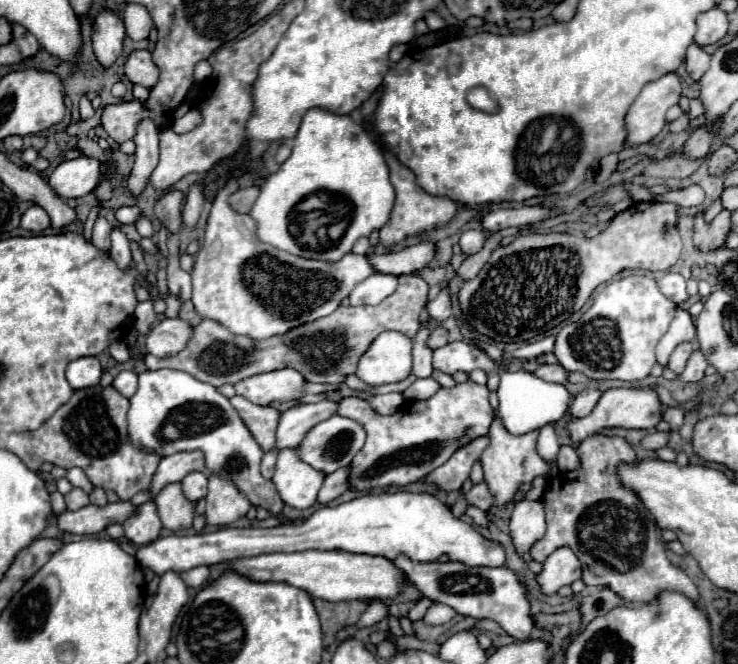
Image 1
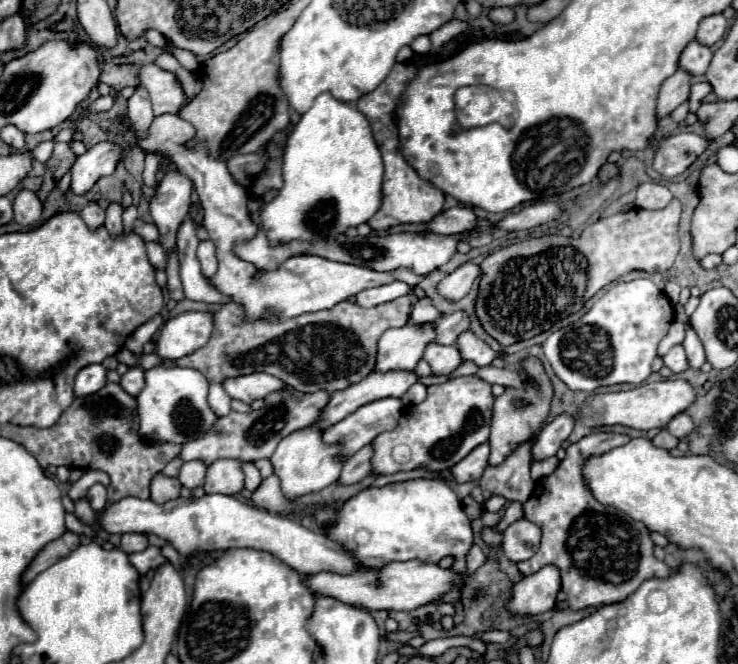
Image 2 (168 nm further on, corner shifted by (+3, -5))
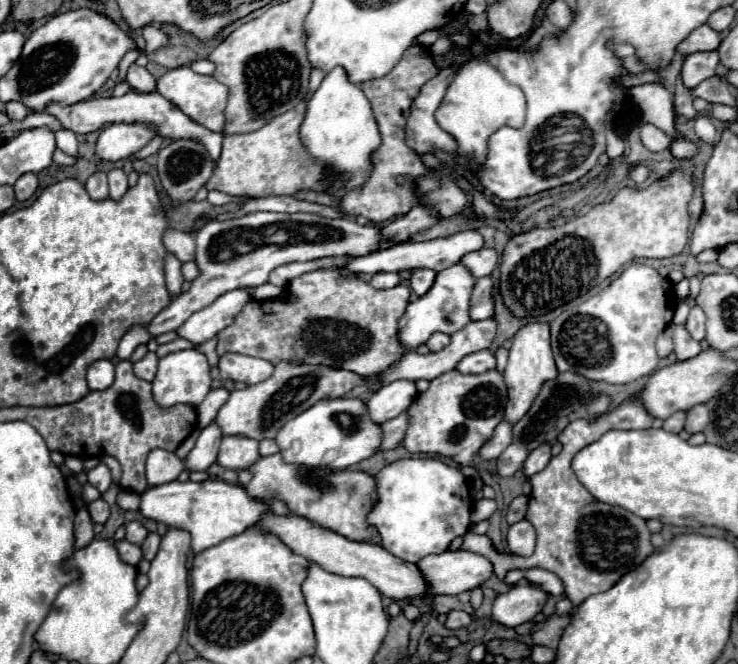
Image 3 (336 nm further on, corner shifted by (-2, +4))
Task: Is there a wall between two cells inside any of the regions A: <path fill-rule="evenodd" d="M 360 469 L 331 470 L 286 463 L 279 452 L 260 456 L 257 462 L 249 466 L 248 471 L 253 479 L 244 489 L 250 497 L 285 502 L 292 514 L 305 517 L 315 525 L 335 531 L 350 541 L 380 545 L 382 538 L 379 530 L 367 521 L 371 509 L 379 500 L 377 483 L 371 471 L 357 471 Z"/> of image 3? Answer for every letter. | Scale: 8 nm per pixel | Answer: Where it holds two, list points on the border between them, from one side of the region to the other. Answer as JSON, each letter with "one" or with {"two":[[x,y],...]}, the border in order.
{"A":"one"}

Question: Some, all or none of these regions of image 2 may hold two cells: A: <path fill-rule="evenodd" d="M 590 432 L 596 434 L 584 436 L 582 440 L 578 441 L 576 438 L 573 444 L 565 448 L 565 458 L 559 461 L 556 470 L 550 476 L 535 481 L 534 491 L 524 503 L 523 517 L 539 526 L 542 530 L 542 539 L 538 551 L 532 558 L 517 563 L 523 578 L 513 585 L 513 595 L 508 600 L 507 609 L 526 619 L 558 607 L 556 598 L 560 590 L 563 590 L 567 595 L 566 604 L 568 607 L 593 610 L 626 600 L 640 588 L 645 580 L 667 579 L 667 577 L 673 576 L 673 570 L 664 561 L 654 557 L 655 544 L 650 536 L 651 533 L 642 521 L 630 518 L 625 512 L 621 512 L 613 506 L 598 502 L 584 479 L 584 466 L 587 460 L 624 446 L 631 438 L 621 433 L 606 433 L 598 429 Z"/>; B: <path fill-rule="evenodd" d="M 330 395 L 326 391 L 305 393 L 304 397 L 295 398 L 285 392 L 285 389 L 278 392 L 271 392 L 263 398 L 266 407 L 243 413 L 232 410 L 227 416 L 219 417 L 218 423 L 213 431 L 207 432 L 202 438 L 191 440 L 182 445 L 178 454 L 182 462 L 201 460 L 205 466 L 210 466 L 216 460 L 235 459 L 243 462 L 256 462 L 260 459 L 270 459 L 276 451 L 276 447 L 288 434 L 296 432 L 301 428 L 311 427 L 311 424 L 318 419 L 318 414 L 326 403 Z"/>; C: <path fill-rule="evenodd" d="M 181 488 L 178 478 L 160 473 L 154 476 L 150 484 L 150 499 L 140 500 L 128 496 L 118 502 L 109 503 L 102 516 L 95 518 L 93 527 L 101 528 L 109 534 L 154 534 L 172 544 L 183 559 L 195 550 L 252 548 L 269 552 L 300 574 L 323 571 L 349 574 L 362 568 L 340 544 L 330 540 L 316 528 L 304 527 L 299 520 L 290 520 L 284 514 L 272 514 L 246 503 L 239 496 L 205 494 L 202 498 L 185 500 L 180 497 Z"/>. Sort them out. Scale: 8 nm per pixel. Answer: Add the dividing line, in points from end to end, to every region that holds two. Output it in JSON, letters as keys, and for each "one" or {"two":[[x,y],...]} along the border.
{"A":{"two":[[523,575],[532,573],[547,563],[553,563],[560,572],[563,589]]},"B":"one","C":{"two":[[179,497],[162,503],[157,503],[150,499]]}}

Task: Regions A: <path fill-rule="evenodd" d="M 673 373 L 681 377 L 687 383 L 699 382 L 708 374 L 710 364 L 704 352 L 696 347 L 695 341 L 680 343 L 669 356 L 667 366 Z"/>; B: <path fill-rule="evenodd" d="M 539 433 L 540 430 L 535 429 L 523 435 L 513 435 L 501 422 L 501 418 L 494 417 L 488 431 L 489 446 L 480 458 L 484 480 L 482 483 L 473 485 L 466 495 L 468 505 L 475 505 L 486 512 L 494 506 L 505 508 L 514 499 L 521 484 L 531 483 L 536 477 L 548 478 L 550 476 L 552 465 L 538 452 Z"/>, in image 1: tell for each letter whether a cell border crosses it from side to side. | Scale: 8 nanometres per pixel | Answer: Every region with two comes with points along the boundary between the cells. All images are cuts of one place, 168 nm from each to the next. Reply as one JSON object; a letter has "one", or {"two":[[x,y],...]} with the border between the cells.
{"A":{"two":[[695,346],[688,356],[680,375]]},"B":{"two":[[485,480],[491,493],[495,505]]}}

